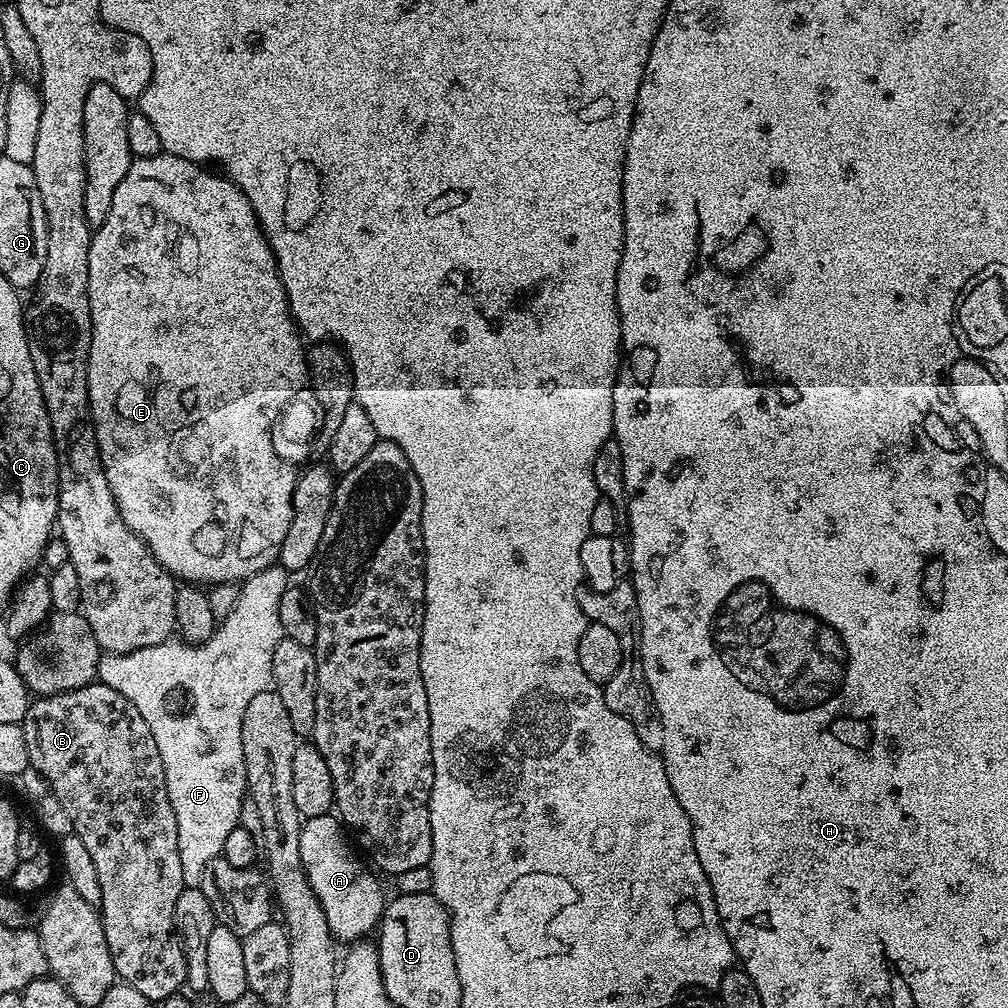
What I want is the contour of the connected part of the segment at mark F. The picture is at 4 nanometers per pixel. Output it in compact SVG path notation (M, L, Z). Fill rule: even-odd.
M279 563L271 564L240 584L234 610L230 610L225 620L219 621L215 634L204 644L190 644L173 638L165 644L136 648L132 652L110 652L101 655L98 662L96 675L99 683L110 686L110 690L118 690L127 700L134 702L134 706L138 706L138 714L142 714L146 726L150 726L150 734L154 734L154 743L158 745L158 754L162 754L166 790L178 822L178 858L182 858L185 885L199 885L206 866L220 855L230 830L239 825L242 802L248 790L246 762L242 754L242 718L254 694L262 694L273 687L274 646L285 639L282 618L278 618L278 604L289 586L290 573ZM172 688L185 688L192 699L185 716L168 712L168 695Z

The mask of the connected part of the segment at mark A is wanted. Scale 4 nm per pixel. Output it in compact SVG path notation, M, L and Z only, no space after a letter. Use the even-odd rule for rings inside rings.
M335 815L310 816L301 823L298 850L302 853L302 866L306 870L310 890L314 890L314 894L326 914L326 922L330 926L332 935L340 942L343 940L348 940L347 942L363 941L368 936L367 932L371 928L373 931L379 925L386 903L386 895L384 896L379 882L376 881L377 873L363 859L360 861L356 857L357 849L354 844L354 849L352 849L351 843L353 844L353 841L350 839L345 825Z

